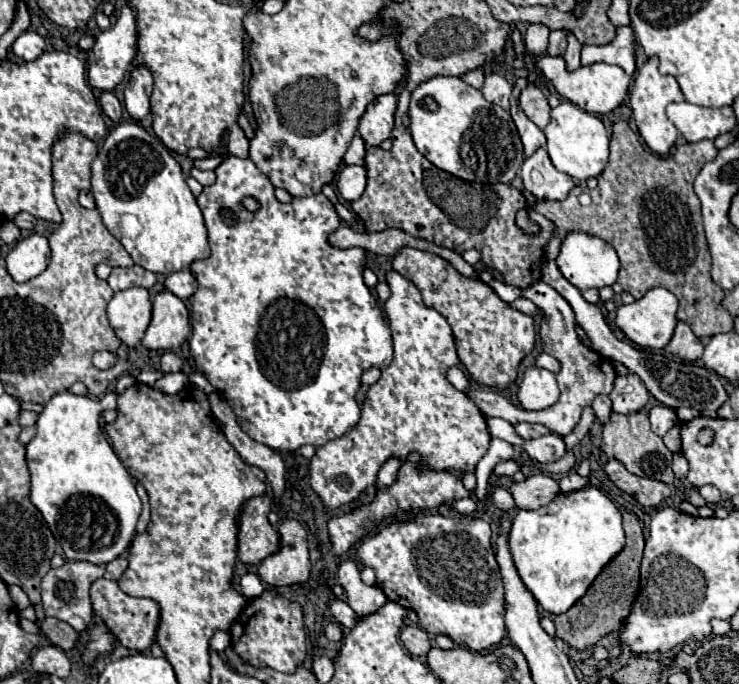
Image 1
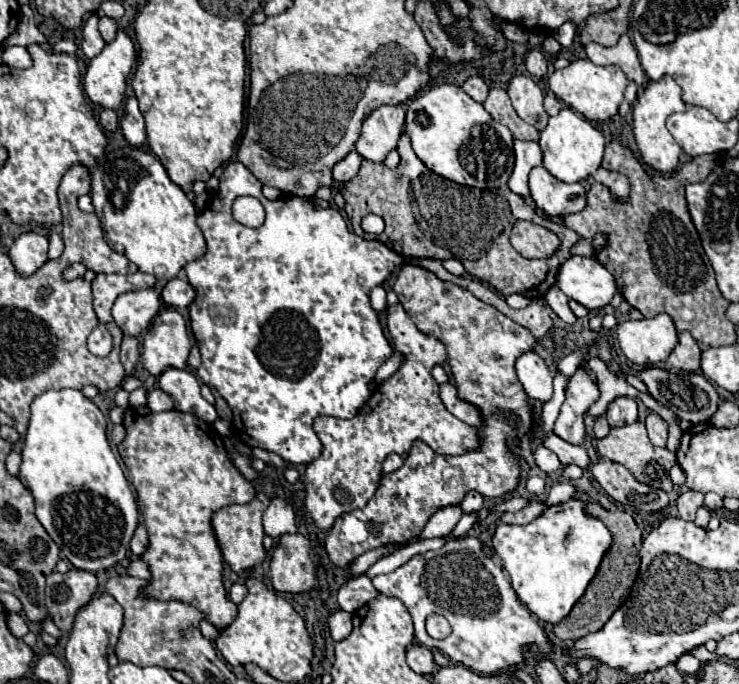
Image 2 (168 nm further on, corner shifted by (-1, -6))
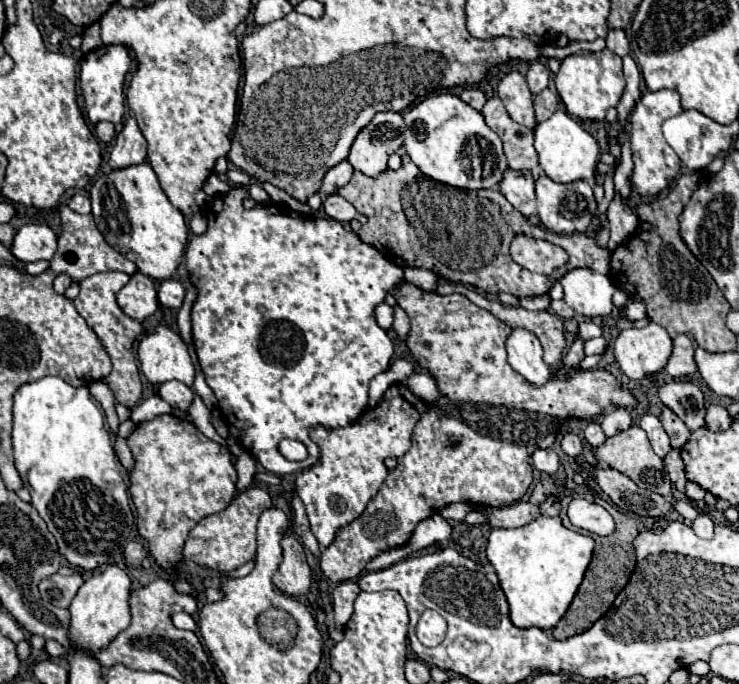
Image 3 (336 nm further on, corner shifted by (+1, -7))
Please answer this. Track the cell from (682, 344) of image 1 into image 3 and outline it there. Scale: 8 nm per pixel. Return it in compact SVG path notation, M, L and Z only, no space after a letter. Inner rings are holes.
M679 334L673 340L673 354L671 354L665 370L673 378L681 378L681 376L689 376L689 374L697 372L697 364L693 358L693 342L687 334Z

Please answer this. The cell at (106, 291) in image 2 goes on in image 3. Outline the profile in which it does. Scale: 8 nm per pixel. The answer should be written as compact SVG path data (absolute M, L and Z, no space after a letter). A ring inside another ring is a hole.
M123 272L93 274L81 282L81 290L73 300L73 304L79 316L85 318L85 322L93 328L93 332L97 334L99 342L103 344L105 352L111 358L112 371L103 382L113 390L117 402L121 402L127 408L133 408L141 400L141 377L136 355L133 352L133 342L143 332L143 326L139 326L137 320L125 316L117 304L117 292L123 288L125 280L129 280L129 276Z

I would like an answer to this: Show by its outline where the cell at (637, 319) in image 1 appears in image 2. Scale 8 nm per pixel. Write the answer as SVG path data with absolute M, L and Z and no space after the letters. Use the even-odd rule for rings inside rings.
M659 313L651 319L643 317L637 321L623 321L617 325L619 347L625 357L639 365L651 367L665 361L677 345L677 331L673 319L667 313Z

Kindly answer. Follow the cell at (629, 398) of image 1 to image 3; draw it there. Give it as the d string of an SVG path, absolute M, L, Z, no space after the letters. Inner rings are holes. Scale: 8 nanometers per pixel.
M613 408L601 416L601 428L605 436L615 436L627 428L631 428L631 416L625 408Z

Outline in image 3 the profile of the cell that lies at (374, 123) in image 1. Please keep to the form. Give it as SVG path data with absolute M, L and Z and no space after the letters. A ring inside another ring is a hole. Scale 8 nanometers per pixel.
M379 112L355 138L351 152L347 156L347 162L353 166L353 170L365 174L365 176L379 176L383 170L387 170L387 158L397 152L403 144L403 132L405 132L405 122L401 114L397 112Z

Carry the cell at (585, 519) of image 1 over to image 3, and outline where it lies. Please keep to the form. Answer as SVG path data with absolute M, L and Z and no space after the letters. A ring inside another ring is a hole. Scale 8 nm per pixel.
M539 516L521 528L491 530L485 554L495 568L501 590L509 602L511 622L517 628L555 628L583 580L591 552L593 538L565 528L561 518Z

